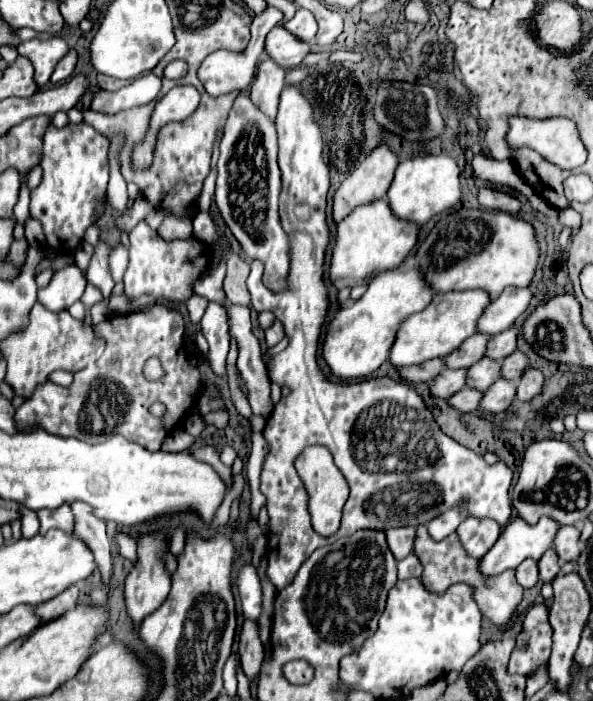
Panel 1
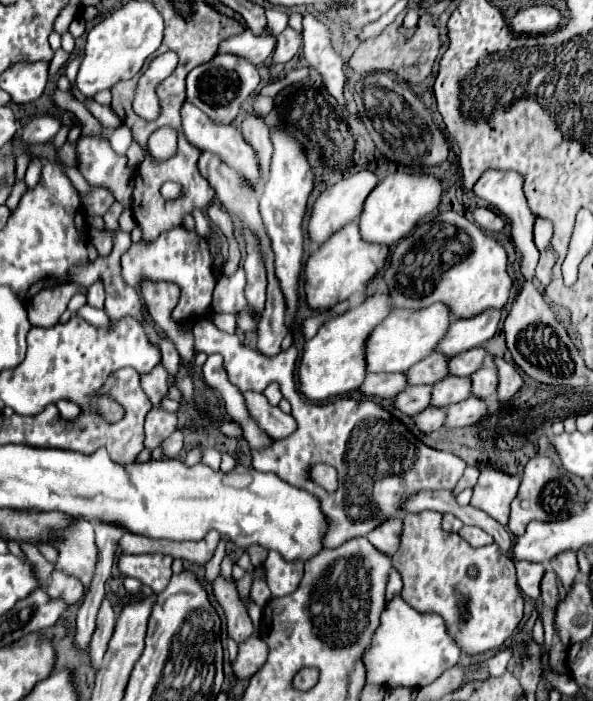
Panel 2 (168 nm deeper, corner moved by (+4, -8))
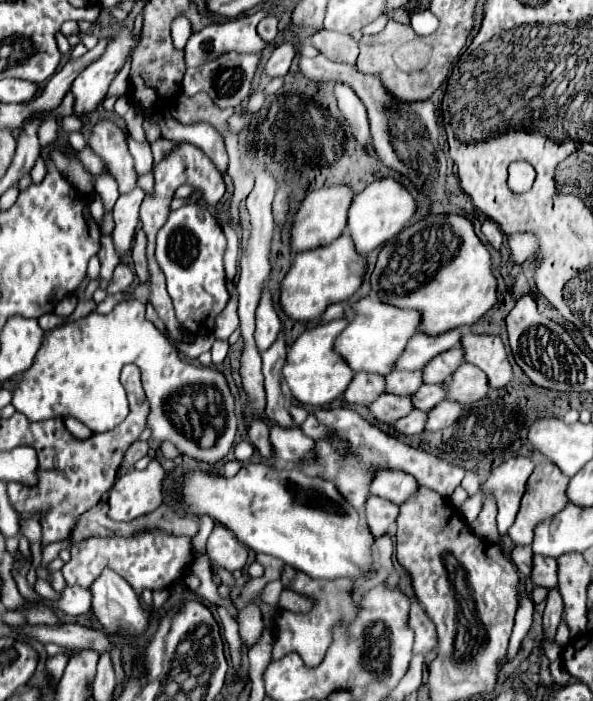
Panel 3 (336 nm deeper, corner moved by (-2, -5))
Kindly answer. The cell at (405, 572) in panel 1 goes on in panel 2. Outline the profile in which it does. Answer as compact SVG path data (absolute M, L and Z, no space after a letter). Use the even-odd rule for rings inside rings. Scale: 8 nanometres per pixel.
M392 570L390 580L388 580L388 588L386 588L386 600L390 600L400 590L402 590L402 576L400 576L400 572Z

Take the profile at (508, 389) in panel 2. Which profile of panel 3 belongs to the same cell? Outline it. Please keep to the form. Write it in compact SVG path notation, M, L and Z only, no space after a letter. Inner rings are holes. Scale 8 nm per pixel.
M466 331L462 333L460 347L464 351L464 361L480 367L486 373L490 387L500 389L508 385L512 379L512 367L498 335L474 335Z

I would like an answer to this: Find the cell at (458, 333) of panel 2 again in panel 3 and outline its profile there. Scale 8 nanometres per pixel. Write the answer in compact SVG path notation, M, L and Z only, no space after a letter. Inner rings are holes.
M460 329L442 333L438 337L416 333L410 339L410 345L406 345L406 353L402 353L402 357L398 357L398 361L394 363L394 371L422 369L432 357L436 357L438 353L442 353L446 349L458 347L458 345L460 345Z

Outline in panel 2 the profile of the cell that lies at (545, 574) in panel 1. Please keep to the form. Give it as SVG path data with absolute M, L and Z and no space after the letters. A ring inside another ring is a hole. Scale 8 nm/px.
M548 568L544 574L544 580L540 582L540 590L542 590L542 602L550 608L556 608L558 604L558 588L556 588L556 574Z

